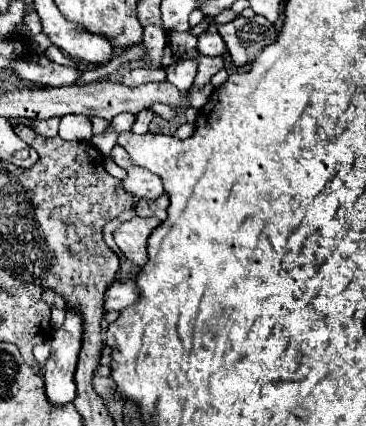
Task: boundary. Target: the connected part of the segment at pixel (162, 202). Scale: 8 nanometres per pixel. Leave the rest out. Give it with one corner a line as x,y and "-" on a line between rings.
162,193
158,199
140,199
136,203
136,213
142,217
158,217
160,221
166,219
168,209
168,193

